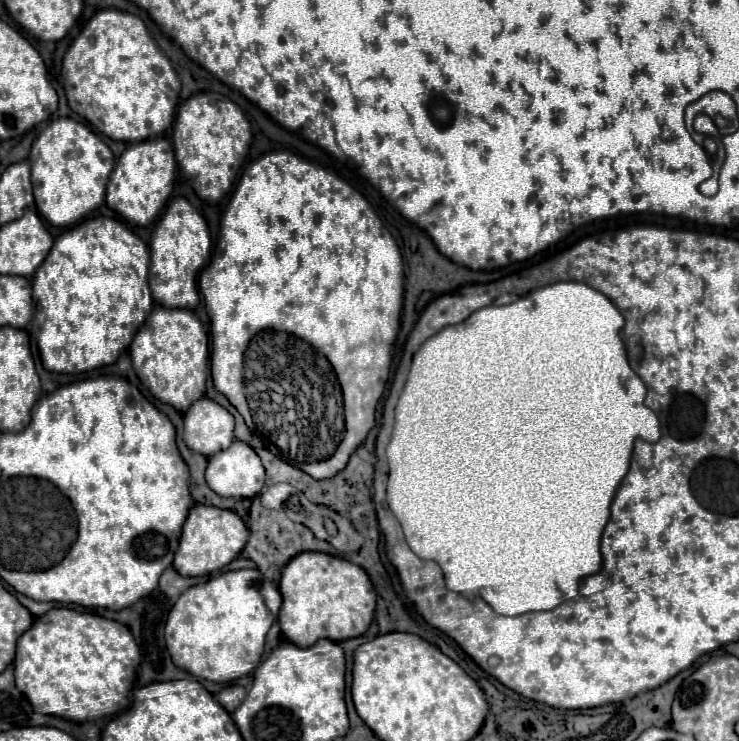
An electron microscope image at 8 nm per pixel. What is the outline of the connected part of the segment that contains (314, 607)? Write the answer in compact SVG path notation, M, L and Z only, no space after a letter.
M302 552L282 570L280 592L284 596L278 624L282 634L296 646L312 646L320 638L334 642L364 634L374 618L376 592L368 574L338 556L324 552Z

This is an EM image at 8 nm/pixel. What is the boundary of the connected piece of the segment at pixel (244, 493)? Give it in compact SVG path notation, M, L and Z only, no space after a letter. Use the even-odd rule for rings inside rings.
M234 440L226 450L220 450L208 458L206 482L216 494L224 498L254 498L264 486L264 466L260 462L260 456L250 448L250 444Z

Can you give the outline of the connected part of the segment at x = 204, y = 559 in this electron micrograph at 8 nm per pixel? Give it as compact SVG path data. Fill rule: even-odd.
M194 504L184 526L180 544L174 556L174 568L182 576L206 576L222 570L228 562L232 562L248 542L248 528L242 518L232 510L222 510L216 506Z

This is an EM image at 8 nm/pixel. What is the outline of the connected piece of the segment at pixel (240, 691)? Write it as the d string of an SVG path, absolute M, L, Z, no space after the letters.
M234 684L234 686L222 688L222 690L216 694L216 700L218 700L220 704L224 704L224 708L228 708L228 712L232 714L232 712L242 704L244 696L246 696L246 690L244 690L242 686Z

